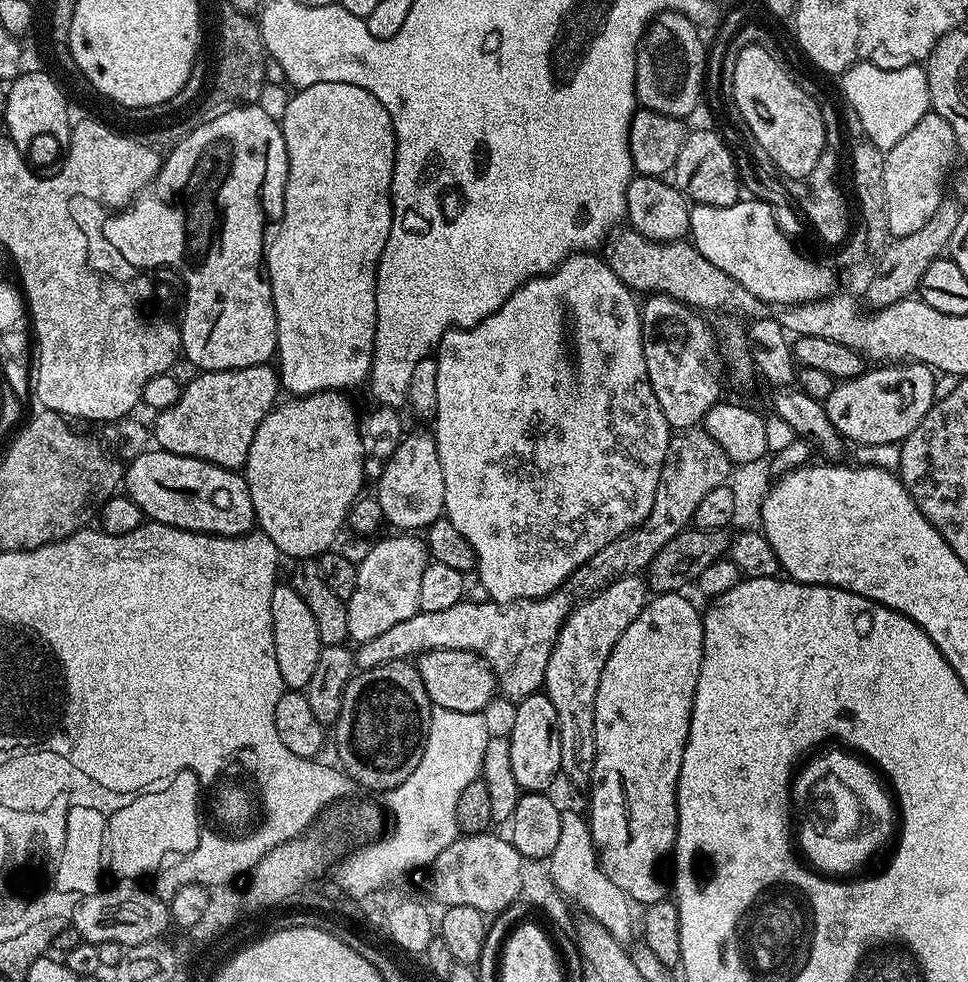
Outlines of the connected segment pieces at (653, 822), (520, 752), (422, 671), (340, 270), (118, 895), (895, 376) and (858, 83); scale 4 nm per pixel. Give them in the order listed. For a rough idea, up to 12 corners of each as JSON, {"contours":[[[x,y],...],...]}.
{"contours":[[[653,595],[594,702],[592,843],[665,899],[704,621]],[[543,691],[515,705],[510,766],[524,792],[561,775],[558,710]],[[430,648],[415,666],[435,707],[483,713],[496,676],[476,652]],[[350,82],[279,121],[263,249],[293,397],[364,384],[396,135]],[[116,882],[73,907],[81,941],[159,940],[170,908],[136,882]],[[892,362],[822,401],[853,445],[900,444],[936,403],[937,373]],[[857,62],[840,88],[874,146],[930,111],[920,64]]]}

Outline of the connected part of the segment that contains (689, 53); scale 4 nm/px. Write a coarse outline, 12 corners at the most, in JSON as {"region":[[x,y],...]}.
{"region":[[662,12],[636,46],[636,98],[688,118],[705,91],[706,44]]}

